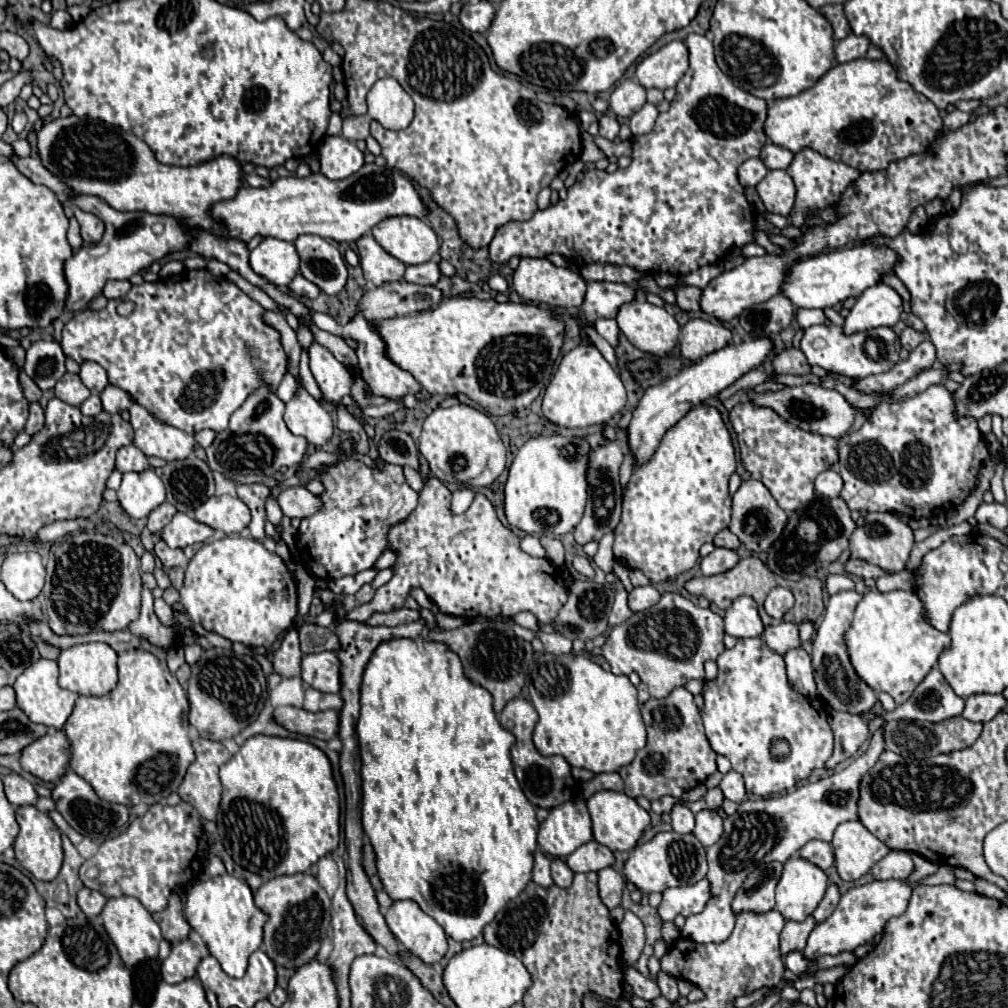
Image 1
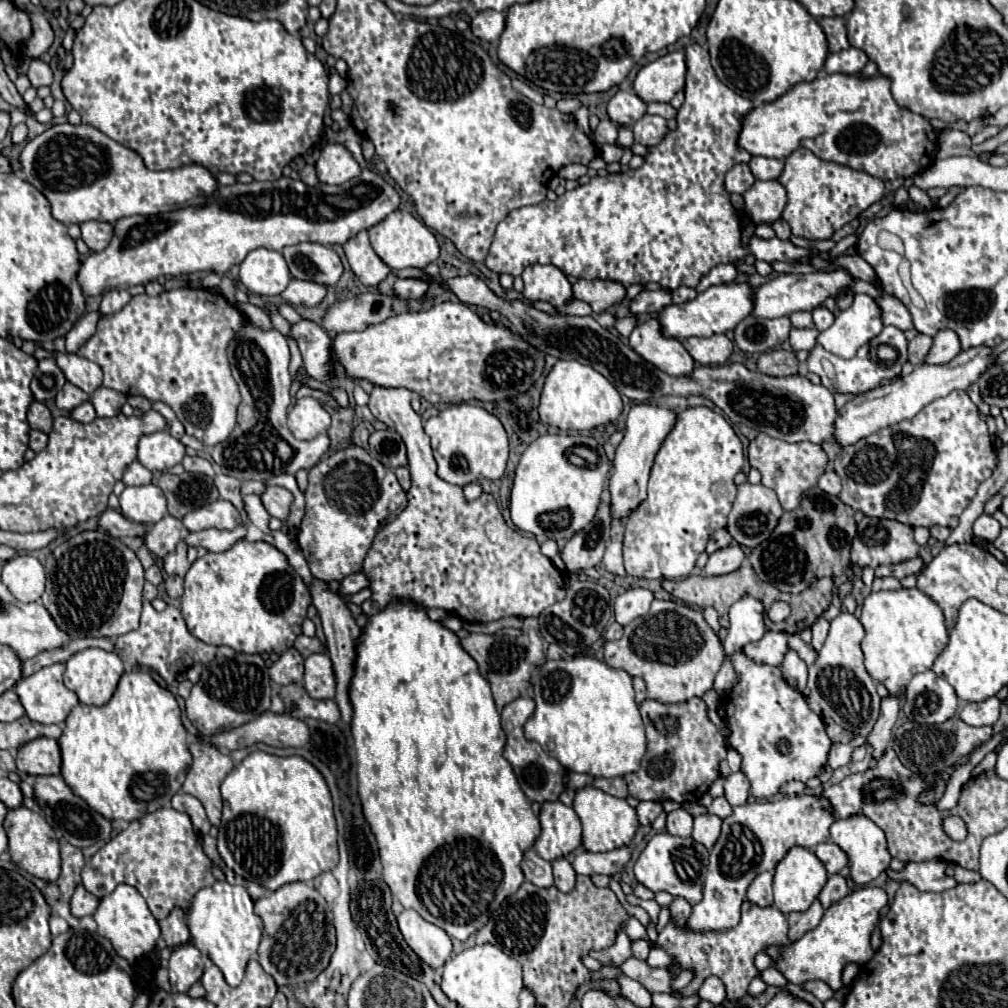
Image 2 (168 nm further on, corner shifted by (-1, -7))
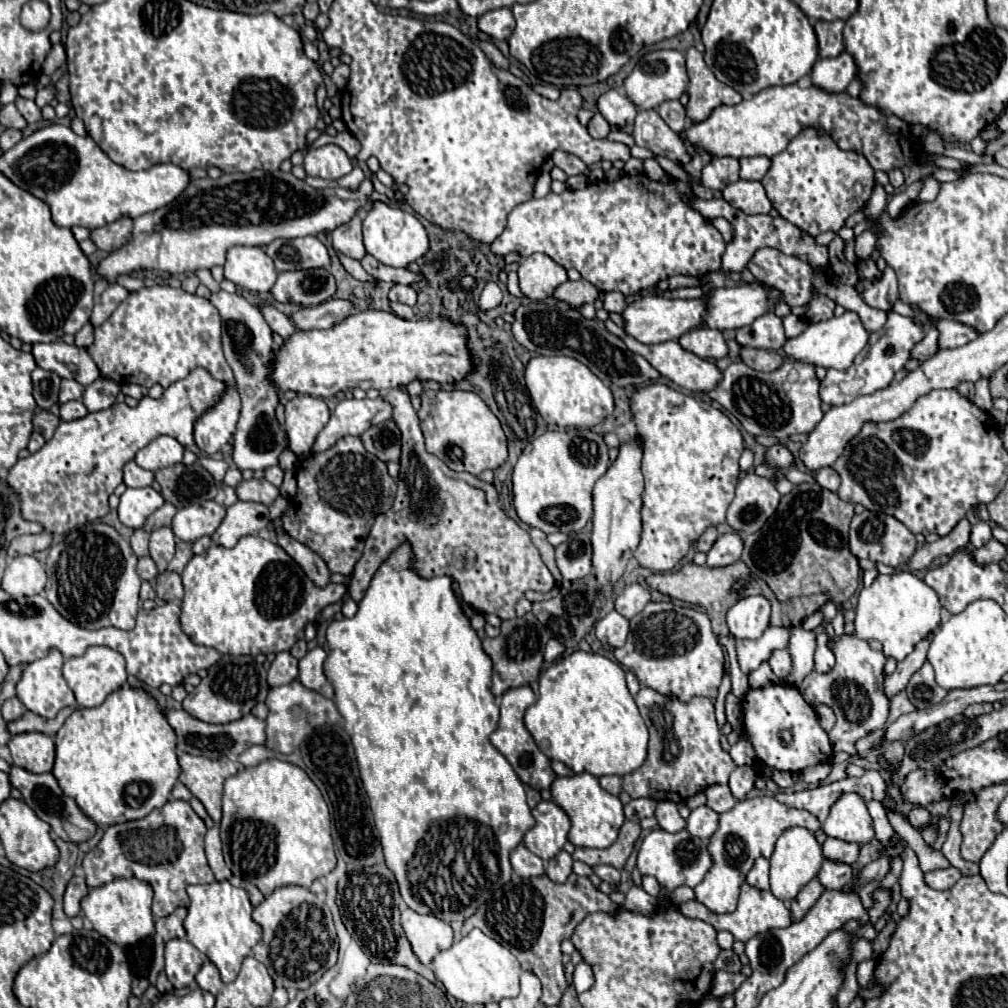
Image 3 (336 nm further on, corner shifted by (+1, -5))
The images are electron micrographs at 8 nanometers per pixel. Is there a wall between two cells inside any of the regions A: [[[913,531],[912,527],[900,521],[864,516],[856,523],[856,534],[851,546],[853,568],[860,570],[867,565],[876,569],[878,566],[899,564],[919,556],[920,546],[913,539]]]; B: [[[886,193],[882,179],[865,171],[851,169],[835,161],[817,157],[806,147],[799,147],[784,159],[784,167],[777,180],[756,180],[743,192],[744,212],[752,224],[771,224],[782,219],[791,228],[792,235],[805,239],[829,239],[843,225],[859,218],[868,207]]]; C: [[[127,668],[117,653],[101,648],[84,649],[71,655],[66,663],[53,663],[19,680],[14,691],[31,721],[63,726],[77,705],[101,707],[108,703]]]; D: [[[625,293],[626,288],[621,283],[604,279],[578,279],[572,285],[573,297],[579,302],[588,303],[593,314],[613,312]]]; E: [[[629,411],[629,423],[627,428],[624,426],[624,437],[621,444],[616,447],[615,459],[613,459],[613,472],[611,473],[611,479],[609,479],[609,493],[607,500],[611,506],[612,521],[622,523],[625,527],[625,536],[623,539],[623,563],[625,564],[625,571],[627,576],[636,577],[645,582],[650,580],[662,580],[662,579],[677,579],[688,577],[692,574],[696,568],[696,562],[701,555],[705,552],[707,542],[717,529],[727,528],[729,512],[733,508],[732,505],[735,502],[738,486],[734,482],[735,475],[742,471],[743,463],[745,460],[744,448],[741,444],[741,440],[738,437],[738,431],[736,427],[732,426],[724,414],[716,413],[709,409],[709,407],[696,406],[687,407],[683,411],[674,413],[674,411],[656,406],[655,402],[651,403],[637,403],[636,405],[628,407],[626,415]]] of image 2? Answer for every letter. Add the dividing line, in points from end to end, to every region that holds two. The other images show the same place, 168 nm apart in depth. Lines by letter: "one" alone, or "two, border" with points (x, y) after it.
A: one
B: two, border (778, 180), (786, 193), (786, 203), (782, 208), (781, 218)
C: two, border (65, 663), (63, 682), (76, 694), (80, 703)
D: one
E: two, border (675, 414), (675, 423), (654, 455), (647, 480), (646, 497), (623, 524)

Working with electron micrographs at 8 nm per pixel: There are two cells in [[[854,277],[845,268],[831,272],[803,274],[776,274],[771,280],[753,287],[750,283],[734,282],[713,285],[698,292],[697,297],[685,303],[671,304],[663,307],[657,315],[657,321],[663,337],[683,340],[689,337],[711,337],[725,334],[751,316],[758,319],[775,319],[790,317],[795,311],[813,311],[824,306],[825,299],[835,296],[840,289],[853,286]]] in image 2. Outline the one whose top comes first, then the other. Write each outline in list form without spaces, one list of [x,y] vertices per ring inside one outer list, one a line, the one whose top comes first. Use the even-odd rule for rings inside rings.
[[[845,268],[831,272],[815,272],[803,274],[776,274],[771,280],[753,288],[751,300],[753,308],[751,316],[758,319],[775,319],[790,317],[795,311],[813,311],[824,306],[825,299],[835,296],[840,289],[853,286],[854,277]]]
[[[748,282],[722,283],[698,292],[697,297],[692,301],[663,307],[657,315],[663,337],[683,340],[691,336],[711,337],[711,335],[725,334],[729,330],[734,330],[742,319],[751,314],[753,288]]]

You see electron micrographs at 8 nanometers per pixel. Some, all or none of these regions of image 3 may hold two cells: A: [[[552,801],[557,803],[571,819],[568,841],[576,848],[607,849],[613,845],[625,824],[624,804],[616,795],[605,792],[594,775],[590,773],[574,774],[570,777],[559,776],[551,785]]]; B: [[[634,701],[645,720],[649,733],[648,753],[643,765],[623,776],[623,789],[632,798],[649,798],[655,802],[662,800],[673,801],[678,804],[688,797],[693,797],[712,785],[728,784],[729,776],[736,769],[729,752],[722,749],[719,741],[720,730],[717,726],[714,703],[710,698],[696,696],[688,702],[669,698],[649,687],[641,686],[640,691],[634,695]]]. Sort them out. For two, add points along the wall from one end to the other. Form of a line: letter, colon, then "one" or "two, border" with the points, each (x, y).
A: one
B: one

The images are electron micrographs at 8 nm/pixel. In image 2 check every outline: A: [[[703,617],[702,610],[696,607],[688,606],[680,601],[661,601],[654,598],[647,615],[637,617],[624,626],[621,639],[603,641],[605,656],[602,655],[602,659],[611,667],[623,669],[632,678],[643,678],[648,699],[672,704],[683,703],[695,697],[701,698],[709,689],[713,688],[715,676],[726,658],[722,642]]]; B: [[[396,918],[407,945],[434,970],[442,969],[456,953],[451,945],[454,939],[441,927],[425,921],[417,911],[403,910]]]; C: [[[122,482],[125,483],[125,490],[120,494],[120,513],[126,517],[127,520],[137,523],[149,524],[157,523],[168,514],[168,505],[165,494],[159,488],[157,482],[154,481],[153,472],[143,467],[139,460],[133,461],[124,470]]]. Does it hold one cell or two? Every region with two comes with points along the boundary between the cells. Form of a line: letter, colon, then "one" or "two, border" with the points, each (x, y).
A: one
B: one
C: two, border (153, 481), (138, 486), (126, 486)

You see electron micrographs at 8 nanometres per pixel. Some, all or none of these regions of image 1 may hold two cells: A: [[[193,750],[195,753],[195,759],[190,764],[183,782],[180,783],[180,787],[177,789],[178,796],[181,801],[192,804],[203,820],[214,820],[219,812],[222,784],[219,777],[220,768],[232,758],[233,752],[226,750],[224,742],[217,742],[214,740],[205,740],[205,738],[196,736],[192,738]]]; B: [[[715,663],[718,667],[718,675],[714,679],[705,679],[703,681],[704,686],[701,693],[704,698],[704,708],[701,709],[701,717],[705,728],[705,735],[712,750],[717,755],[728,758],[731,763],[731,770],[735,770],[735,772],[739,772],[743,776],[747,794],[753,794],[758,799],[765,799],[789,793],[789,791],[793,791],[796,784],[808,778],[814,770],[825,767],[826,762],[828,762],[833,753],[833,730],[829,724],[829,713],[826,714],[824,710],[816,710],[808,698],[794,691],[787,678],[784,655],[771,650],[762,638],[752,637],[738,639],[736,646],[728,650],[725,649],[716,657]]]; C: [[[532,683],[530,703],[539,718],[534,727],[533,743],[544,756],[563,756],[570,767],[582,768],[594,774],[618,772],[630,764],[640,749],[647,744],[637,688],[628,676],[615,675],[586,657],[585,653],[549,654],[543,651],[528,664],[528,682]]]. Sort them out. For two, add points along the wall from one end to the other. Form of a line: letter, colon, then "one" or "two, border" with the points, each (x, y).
A: one
B: one
C: one

